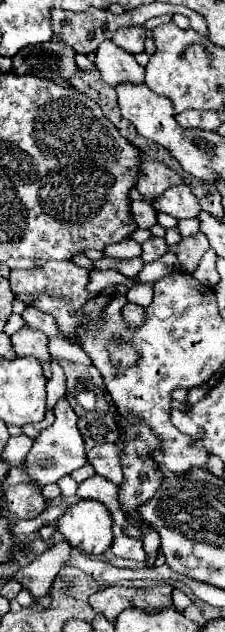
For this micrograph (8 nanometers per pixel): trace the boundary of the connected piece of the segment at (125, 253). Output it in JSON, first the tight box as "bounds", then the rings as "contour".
{"bounds":[103,240,141,260],"contour":[[[121,240],[117,244],[109,244],[105,250],[103,250],[105,256],[109,258],[119,258],[119,260],[129,260],[129,258],[135,258],[135,256],[141,256],[141,246],[133,240]]]}

